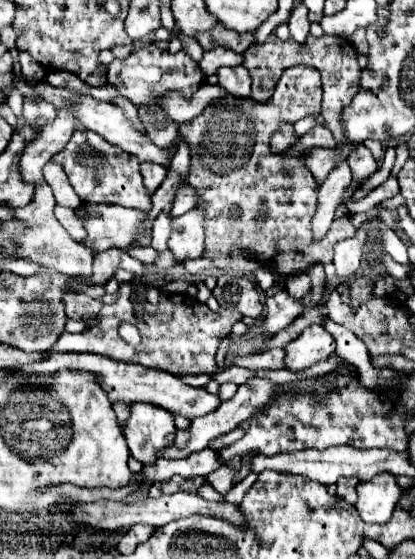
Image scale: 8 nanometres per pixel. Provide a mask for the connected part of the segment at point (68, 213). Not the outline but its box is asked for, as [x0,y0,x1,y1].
[54,205,87,243]

